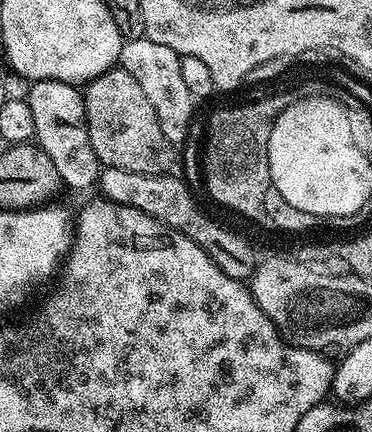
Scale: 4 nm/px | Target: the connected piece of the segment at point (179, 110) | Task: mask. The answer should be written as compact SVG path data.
M128 38L121 43L119 67L126 70L126 74L138 82L146 98L150 101L150 106L154 106L154 114L158 114L158 126L162 126L162 134L166 134L168 143L173 146L179 146L188 136L188 127L192 124L192 107L194 101L190 90L186 90L184 79L182 78L182 66L180 57L170 46L161 46L158 42L150 42L143 38Z

